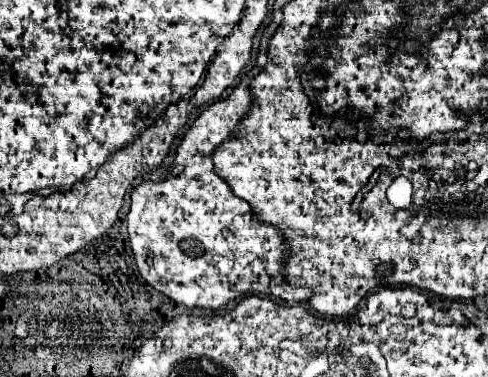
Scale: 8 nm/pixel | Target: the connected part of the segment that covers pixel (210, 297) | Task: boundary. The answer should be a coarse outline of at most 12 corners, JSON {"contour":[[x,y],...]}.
{"contour":[[237,87],[131,193],[141,277],[185,307],[295,305],[279,229],[211,155],[249,111]]}

